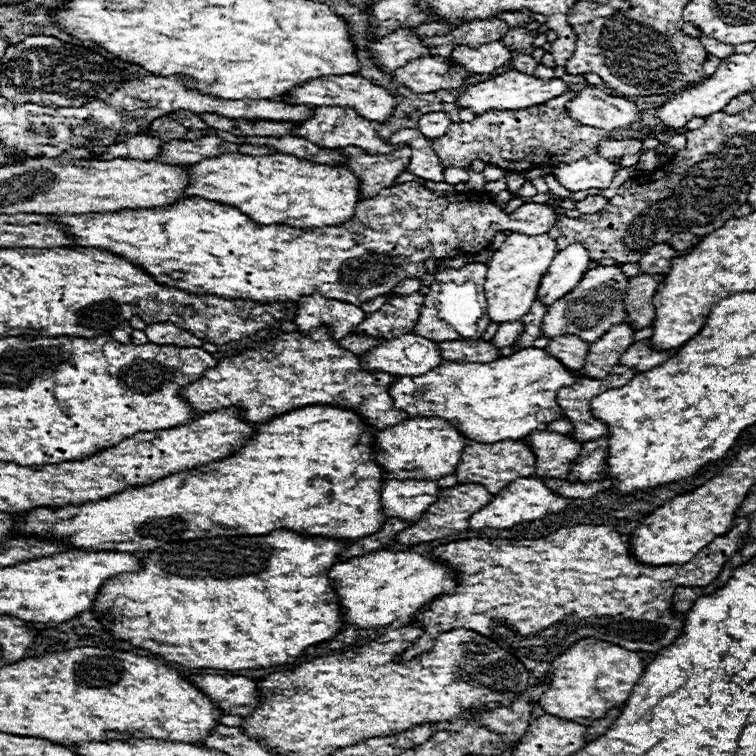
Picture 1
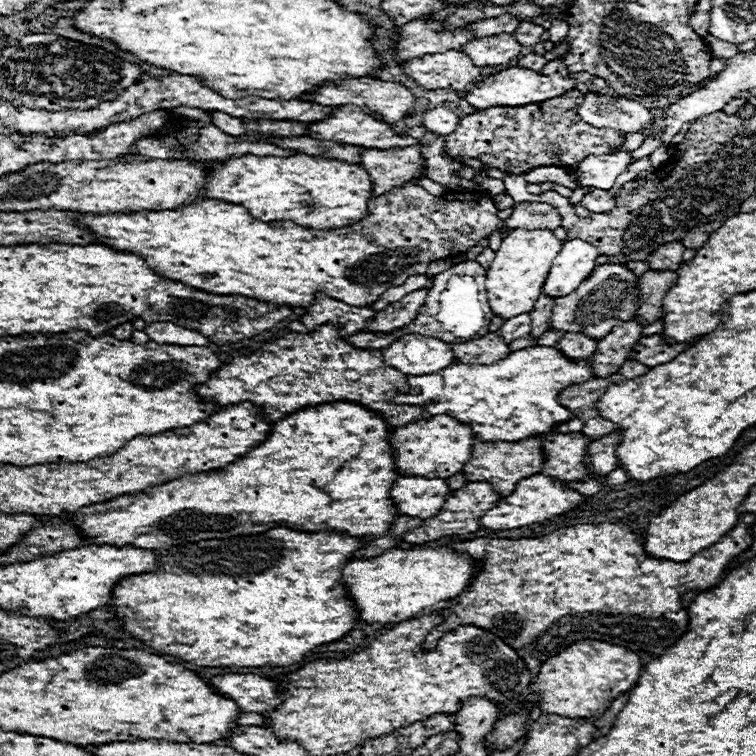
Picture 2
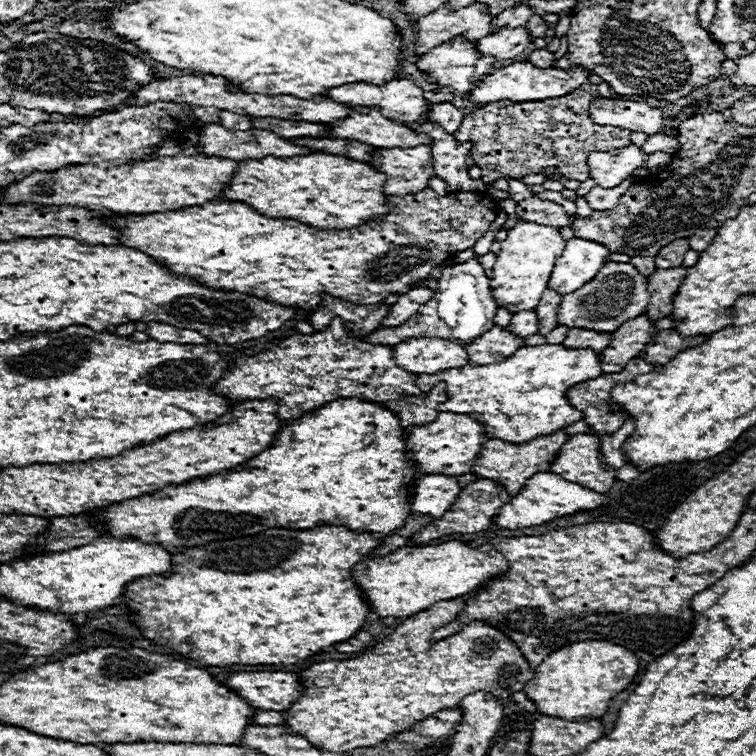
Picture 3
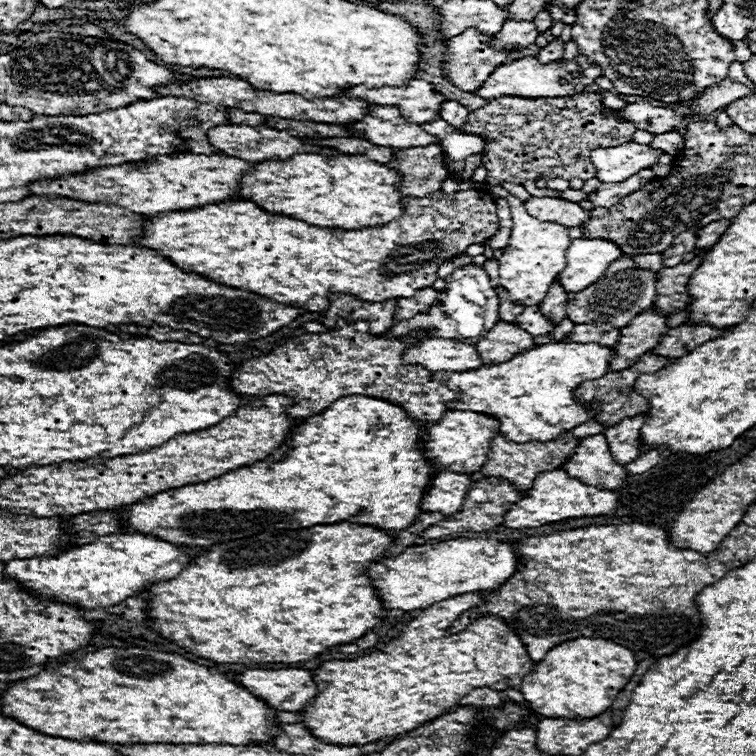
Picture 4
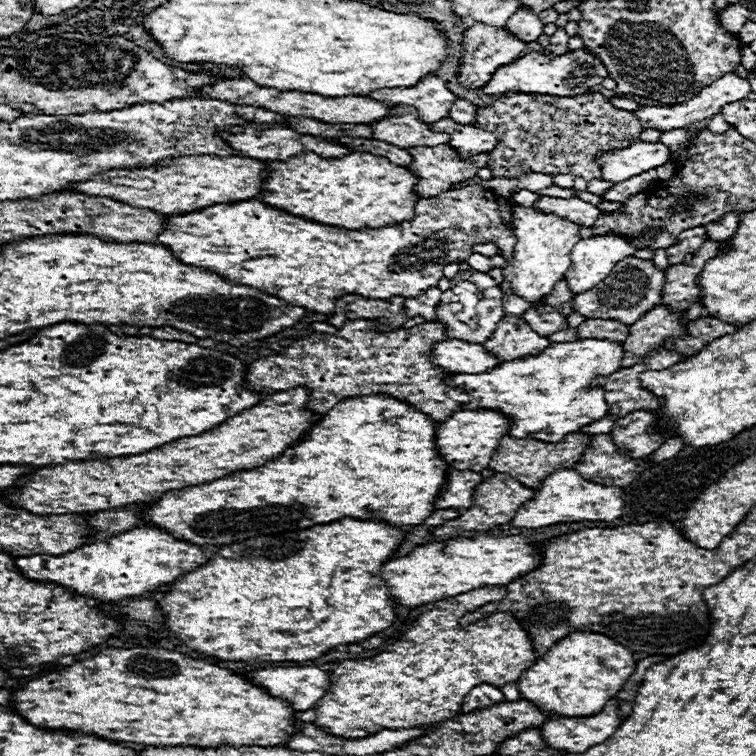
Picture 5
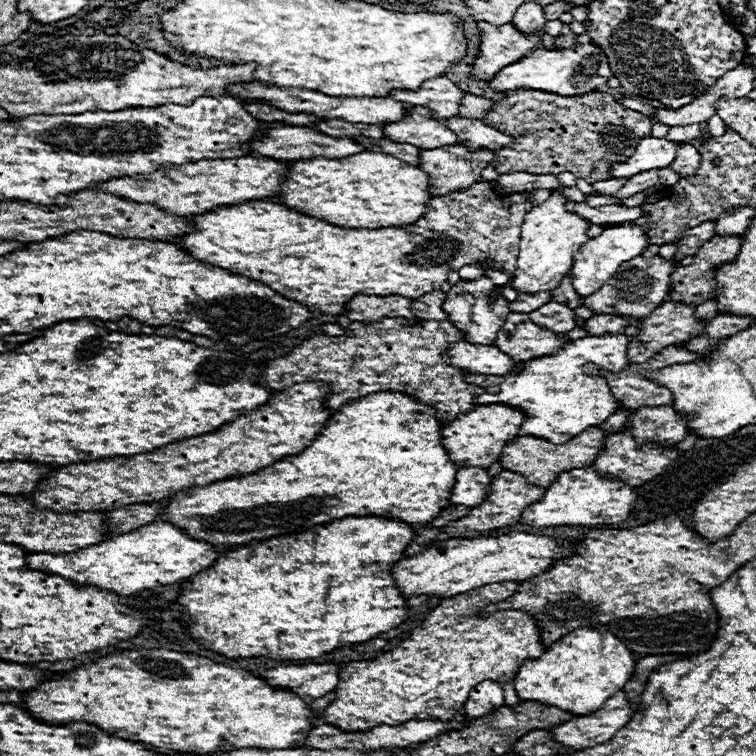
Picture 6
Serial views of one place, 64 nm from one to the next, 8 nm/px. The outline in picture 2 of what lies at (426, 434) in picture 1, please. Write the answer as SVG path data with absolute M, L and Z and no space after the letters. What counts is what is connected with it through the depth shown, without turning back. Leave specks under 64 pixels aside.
M432 416L426 420L410 422L408 426L394 428L386 438L394 448L394 464L402 476L422 476L422 478L450 478L462 472L468 462L474 434L468 426L460 424L450 416Z

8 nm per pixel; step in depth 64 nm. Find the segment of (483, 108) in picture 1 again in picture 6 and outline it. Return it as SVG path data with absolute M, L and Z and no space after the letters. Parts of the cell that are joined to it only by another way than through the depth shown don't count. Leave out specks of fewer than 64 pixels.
M586 42L566 50L546 50L546 48L534 50L526 54L526 58L520 58L518 62L514 62L514 66L502 68L488 84L492 90L498 90L498 92L528 88L528 90L542 90L542 92L552 92L560 96L582 96L582 94L594 92L598 86L606 84L608 78L612 76L614 74L602 50Z

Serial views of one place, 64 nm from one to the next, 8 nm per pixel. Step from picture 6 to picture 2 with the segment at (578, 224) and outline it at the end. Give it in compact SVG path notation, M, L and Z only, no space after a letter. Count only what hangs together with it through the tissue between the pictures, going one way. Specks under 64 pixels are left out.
M512 230L502 240L502 246L496 250L496 258L488 268L486 292L490 298L492 314L508 320L512 316L530 312L534 302L542 294L544 280L552 268L552 260L562 250L562 242L554 238L550 230Z

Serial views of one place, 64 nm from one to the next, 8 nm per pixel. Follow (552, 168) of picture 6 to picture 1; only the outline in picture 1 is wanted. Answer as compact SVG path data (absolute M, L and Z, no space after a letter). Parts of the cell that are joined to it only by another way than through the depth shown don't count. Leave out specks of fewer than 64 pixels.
M568 90L554 98L554 102L546 102L546 106L530 106L530 110L492 110L490 114L476 116L472 122L454 124L446 134L432 140L432 148L444 168L470 168L474 160L482 160L510 172L520 172L540 164L574 162L586 154L594 154L598 140L606 140L610 134L572 122L564 108L564 102L572 96L574 92Z

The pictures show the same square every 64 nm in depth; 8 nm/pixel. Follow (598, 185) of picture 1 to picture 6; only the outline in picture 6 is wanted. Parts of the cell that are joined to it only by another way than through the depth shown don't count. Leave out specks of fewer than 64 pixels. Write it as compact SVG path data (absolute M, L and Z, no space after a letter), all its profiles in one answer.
M642 138L638 142L632 156L628 156L626 162L614 162L610 168L612 178L630 178L634 174L666 168L676 158L676 148L680 144L668 142L666 138Z

